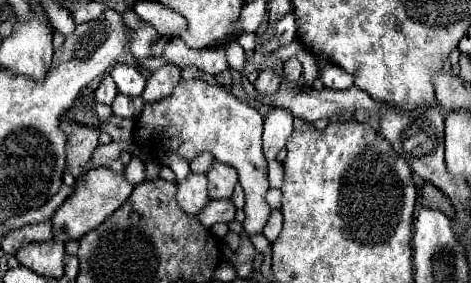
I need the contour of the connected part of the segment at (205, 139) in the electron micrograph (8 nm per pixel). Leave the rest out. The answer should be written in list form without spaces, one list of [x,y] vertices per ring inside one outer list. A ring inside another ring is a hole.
[[[199,79],[181,81],[179,87],[167,99],[159,103],[147,103],[143,115],[139,115],[135,127],[135,143],[147,153],[179,153],[187,161],[195,155],[209,151],[213,157],[225,165],[231,165],[239,173],[239,183],[245,191],[245,231],[257,235],[263,231],[269,219],[269,205],[265,203],[267,185],[267,159],[261,151],[261,131],[263,117],[257,109],[241,103],[231,93],[219,85],[209,85]]]

